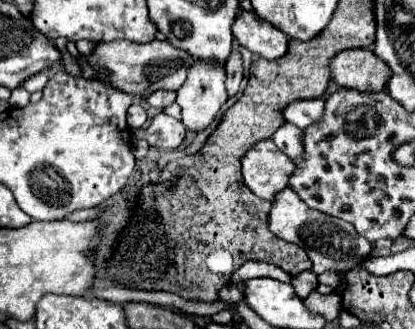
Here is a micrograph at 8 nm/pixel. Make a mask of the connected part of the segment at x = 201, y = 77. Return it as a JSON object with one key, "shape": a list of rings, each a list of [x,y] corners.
{"shape":[[[200,61],[188,69],[186,83],[178,89],[176,103],[180,105],[182,123],[188,131],[204,131],[216,117],[218,109],[226,103],[228,93],[224,87],[224,65]]]}

